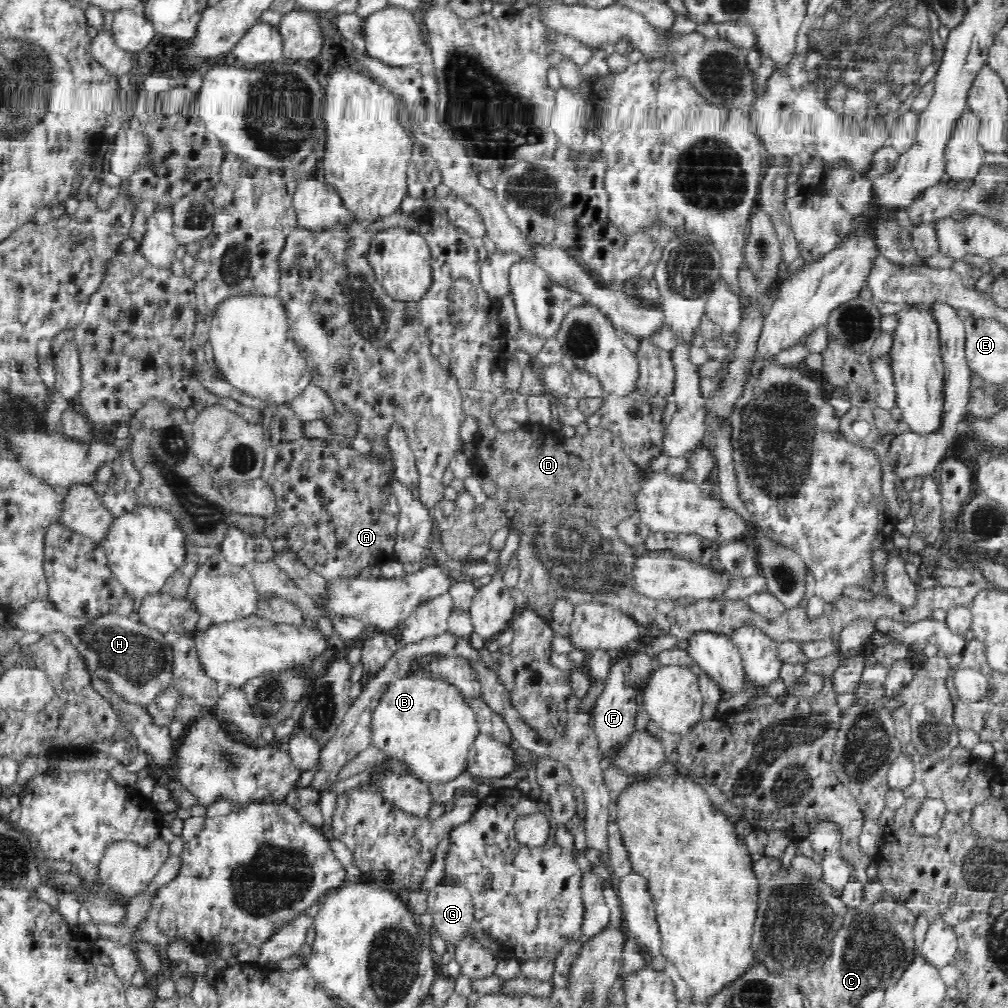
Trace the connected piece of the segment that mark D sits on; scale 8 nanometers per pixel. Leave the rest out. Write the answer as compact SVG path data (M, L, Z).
M482 417L477 419L477 426L478 432L474 438L474 443L476 448L478 448L478 463L480 463L480 466L484 469L486 476L490 476L490 479L498 485L498 490L496 490L496 494L492 494L492 496L488 497L482 506L475 507L473 511L466 514L462 513L462 510L458 508L456 501L443 499L442 502L438 502L438 504L430 510L434 521L434 528L432 528L432 536L429 536L426 546L424 546L425 550L422 553L423 560L421 561L422 565L431 565L429 564L429 557L432 558L432 556L430 555L430 550L428 548L433 548L434 543L440 543L448 557L454 561L461 561L465 564L469 560L468 552L489 551L490 540L497 531L500 531L501 529L518 529L520 530L520 546L515 552L520 568L518 589L520 592L524 593L524 596L528 597L526 607L530 611L538 613L538 616L541 616L547 622L550 622L552 619L552 611L554 610L554 605L557 600L566 599L574 605L584 601L594 601L598 602L599 605L612 605L616 609L622 610L624 613L629 614L639 625L648 624L649 621L654 620L655 622L658 622L658 625L663 629L663 632L667 632L668 635L676 636L678 639L688 639L689 636L704 631L730 636L730 634L732 634L732 630L734 630L734 620L736 620L736 616L734 616L734 614L736 614L736 608L740 608L740 610L748 610L748 614L750 614L751 610L744 606L746 601L718 602L714 599L698 599L694 600L689 606L680 606L677 602L673 602L669 599L646 599L644 596L637 595L635 590L633 590L632 586L634 586L634 583L632 583L632 566L634 566L634 563L632 562L634 560L634 556L632 554L632 550L626 546L628 542L624 542L624 540L618 536L618 522L620 522L622 518L626 520L626 514L630 514L630 510L634 510L634 507L632 507L634 492L638 490L638 482L640 482L640 480L642 480L642 476L645 475L641 474L640 468L637 467L636 464L630 463L629 457L625 455L625 452L621 449L620 440L614 438L608 430L604 430L604 428L601 427L595 427L591 428L587 435L576 434L574 437L567 439L561 433L560 429L554 427L553 425L530 425L527 423L518 429L501 431L492 424L492 419L490 419L490 417Z

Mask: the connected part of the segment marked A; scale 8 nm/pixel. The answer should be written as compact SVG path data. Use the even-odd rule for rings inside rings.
M268 404L268 408L262 412L262 423L264 442L266 445L265 464L261 473L261 478L277 499L277 508L268 516L266 520L263 535L270 540L274 554L283 554L288 551L296 562L304 564L308 570L323 576L328 582L334 579L343 579L344 577L356 577L366 566L382 565L394 559L395 535L397 532L397 523L399 518L400 507L397 504L393 489L391 488L391 476L386 475L386 471L380 467L380 462L368 454L361 454L355 451L353 447L343 447L338 442L327 442L321 438L308 438L303 434L303 424L296 416L296 413L286 405Z

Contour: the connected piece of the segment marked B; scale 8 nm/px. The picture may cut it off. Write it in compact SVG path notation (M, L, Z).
M410 674L390 682L380 696L370 716L369 745L382 750L388 759L404 762L411 772L408 774L423 783L450 782L467 770L467 754L479 733L475 712L456 685Z

